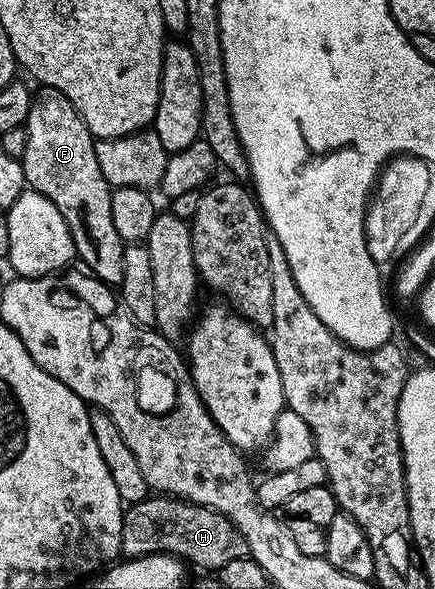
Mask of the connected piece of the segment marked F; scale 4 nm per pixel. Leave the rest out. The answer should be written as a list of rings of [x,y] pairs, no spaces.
[[[42,86],[34,94],[29,115],[27,116],[26,130],[27,142],[25,143],[25,155],[23,156],[23,170],[27,180],[28,190],[45,195],[57,211],[61,211],[61,219],[71,232],[71,238],[75,244],[75,252],[78,260],[100,281],[112,287],[122,286],[123,283],[123,246],[124,242],[117,235],[113,227],[112,212],[110,210],[111,193],[113,187],[101,175],[101,167],[97,163],[97,151],[95,150],[96,138],[92,137],[89,127],[79,118],[77,107],[57,91],[57,87]]]

